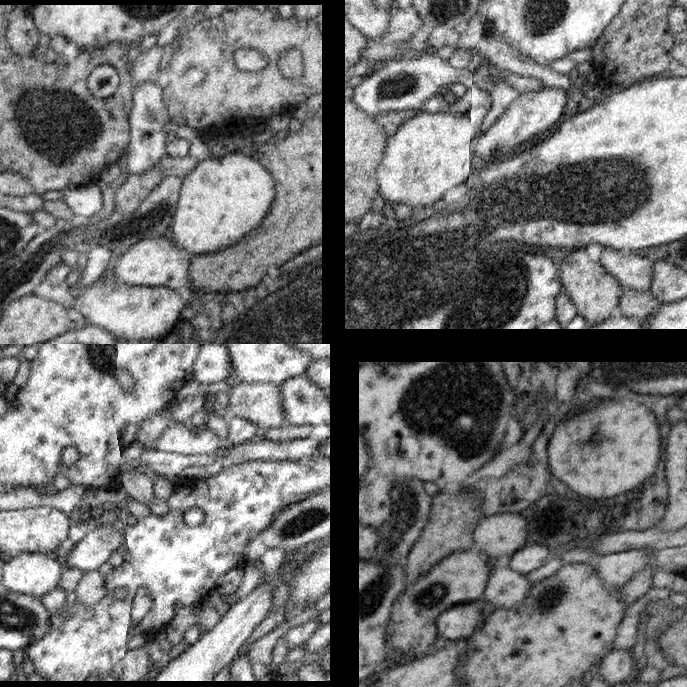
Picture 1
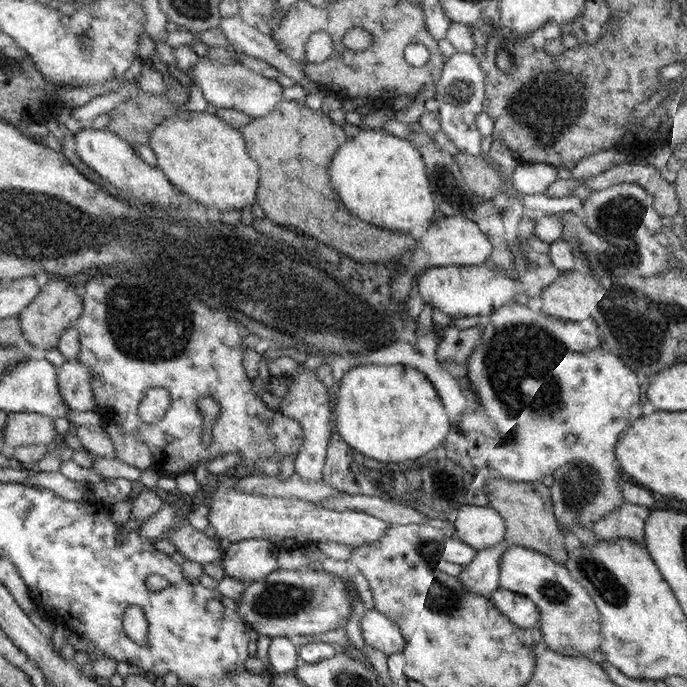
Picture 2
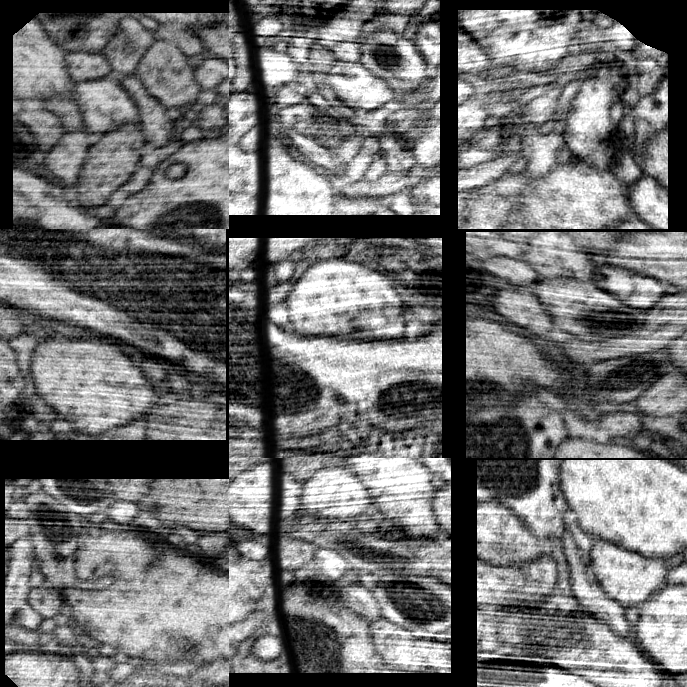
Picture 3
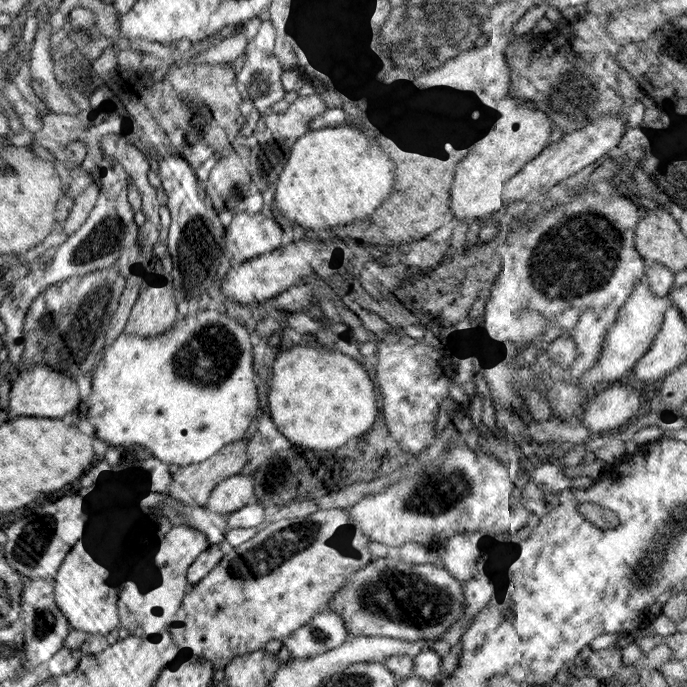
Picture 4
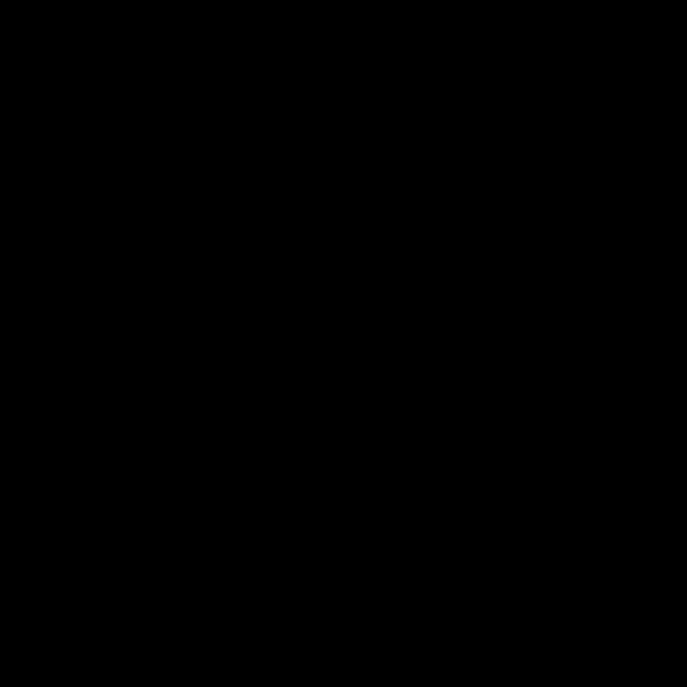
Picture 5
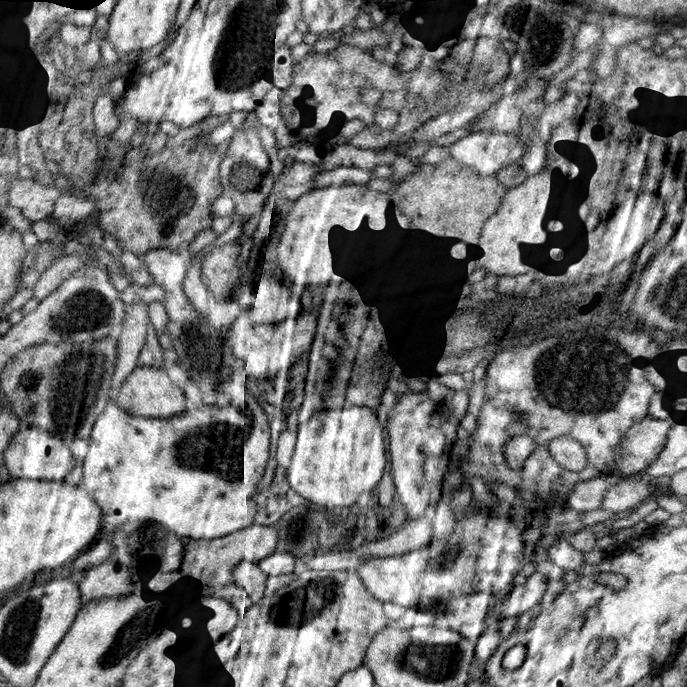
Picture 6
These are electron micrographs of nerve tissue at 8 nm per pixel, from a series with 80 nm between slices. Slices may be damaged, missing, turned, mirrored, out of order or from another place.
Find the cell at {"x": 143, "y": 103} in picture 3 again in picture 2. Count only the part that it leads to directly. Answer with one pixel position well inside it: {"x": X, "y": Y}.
{"x": 75, "y": 381}

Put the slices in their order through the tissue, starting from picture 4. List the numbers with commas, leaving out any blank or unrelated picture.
4, 6, 2, 1, 3

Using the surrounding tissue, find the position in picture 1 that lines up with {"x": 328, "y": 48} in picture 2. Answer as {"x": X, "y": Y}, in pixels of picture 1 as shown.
{"x": 283, "y": 69}

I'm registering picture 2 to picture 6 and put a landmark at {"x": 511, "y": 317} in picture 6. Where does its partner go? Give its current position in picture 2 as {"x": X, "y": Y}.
{"x": 222, "y": 262}

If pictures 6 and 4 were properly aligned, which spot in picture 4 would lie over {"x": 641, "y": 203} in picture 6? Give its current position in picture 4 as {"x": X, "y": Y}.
{"x": 610, "y": 112}

